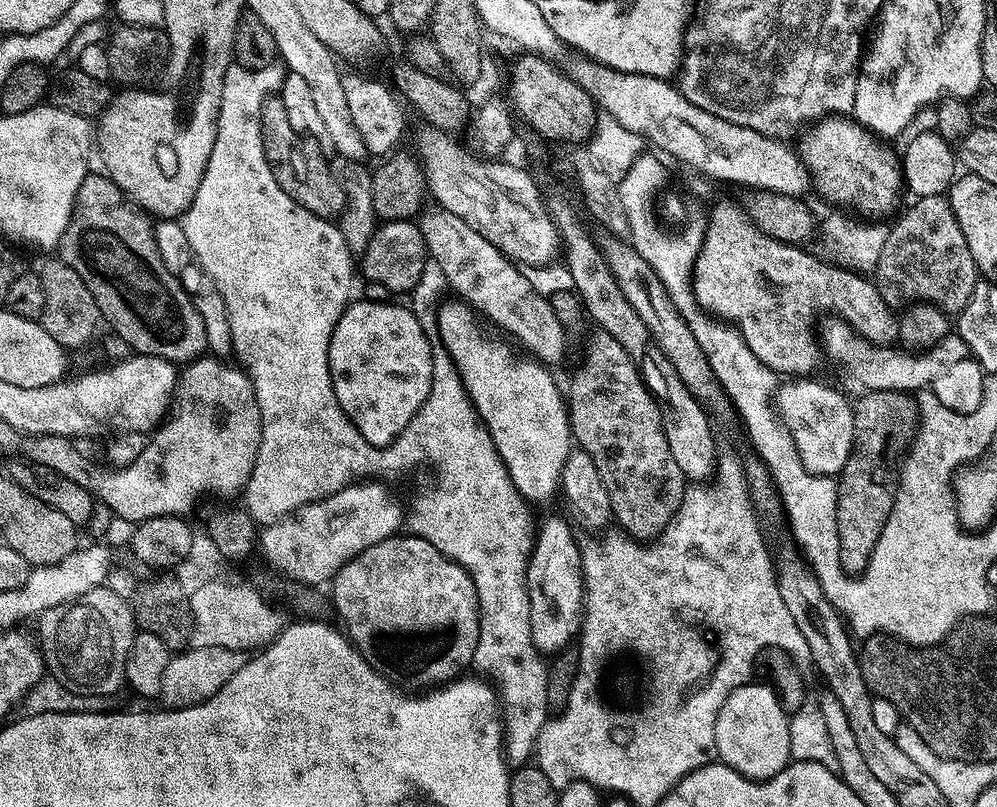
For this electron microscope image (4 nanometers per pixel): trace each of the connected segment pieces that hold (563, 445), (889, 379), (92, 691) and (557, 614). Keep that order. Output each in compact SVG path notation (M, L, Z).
M456 300L450 301L449 304L441 303L436 313L436 325L440 331L441 341L452 355L456 371L460 374L460 381L468 391L468 399L480 415L484 429L490 434L514 486L529 502L548 500L555 492L557 494L561 491L563 468L574 452L572 423L568 420L565 393L556 385L555 378L548 373L551 372L549 365L540 363L531 354L515 352L504 340L491 340L484 333L483 326L476 324L477 313L467 303Z
M828 316L821 326L818 326L818 340L825 354L842 369L850 372L853 378L865 391L898 390L899 392L920 392L933 387L938 378L948 373L954 365L954 356L963 354L969 357L965 340L957 332L950 332L948 336L928 349L920 351L901 348L892 350L889 345L872 342L857 332L843 317Z
M107 586L95 588L80 600L73 600L62 608L46 610L44 615L39 617L39 624L38 642L44 654L47 671L51 679L57 680L66 690L84 698L84 696L112 696L120 687L122 689L125 687L126 658L130 654L132 640L138 631L129 601L118 598L118 594L111 592Z
M564 520L539 521L538 531L534 536L532 555L528 557L528 573L524 585L530 598L530 620L532 640L544 654L555 654L571 645L579 637L584 623L585 597L582 548L576 545L576 536Z

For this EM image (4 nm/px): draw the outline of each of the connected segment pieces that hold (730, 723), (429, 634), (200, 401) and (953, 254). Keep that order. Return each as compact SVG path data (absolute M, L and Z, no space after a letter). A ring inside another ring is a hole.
M749 682L736 688L718 712L716 756L738 774L751 780L768 780L788 767L790 750L789 713L785 712L776 691L763 682Z
M397 534L386 538L366 550L362 550L362 554L358 554L350 562L346 562L346 566L342 566L342 570L338 570L336 577L330 581L330 589L332 588L330 601L335 615L337 617L340 615L341 622L339 621L339 623L342 625L348 639L364 655L366 662L374 671L379 672L381 676L388 677L393 682L399 682L401 685L428 684L424 686L443 686L457 679L463 673L460 671L467 664L471 665L476 658L476 647L480 637L480 602L476 593L476 586L466 569L460 564L455 564L446 554L442 554L442 550L430 546L430 542L426 542L418 535L404 535Z
M205 354L191 361L175 381L174 403L163 425L168 432L168 444L172 444L172 448L168 448L168 456L164 456L164 492L160 492L160 496L152 496L152 508L156 508L156 516L160 516L160 508L168 508L168 516L184 514L200 492L239 493L254 470L262 438L262 418L252 377L243 367L235 368L220 360L223 359Z
M922 196L915 201L913 208L908 208L900 216L900 228L893 227L889 234L889 242L882 249L882 256L874 271L874 280L885 296L893 301L929 302L949 314L958 314L970 302L972 291L978 283L978 273L974 254L970 254L970 246L966 242L966 234L958 224L949 197Z

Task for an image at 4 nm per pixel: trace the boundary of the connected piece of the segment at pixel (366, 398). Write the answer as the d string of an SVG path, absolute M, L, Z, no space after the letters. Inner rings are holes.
M365 298L349 303L334 328L328 351L338 406L350 417L358 434L375 448L385 448L400 437L432 389L428 336L411 307L390 303Z

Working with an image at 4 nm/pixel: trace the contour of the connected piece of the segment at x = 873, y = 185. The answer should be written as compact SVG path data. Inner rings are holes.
M828 118L819 123L804 144L802 159L808 165L811 175L820 179L820 188L832 200L840 204L853 204L864 212L888 212L896 204L896 195L902 192L902 168L898 156L888 148L883 148L881 141L869 132L863 124L852 118Z

